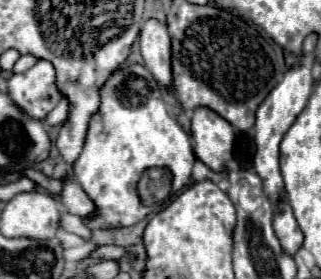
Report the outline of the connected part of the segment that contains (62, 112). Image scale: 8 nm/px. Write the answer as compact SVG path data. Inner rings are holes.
M63 97L63 99L59 101L59 105L47 115L45 123L47 123L47 125L61 125L65 119L67 119L67 99Z

